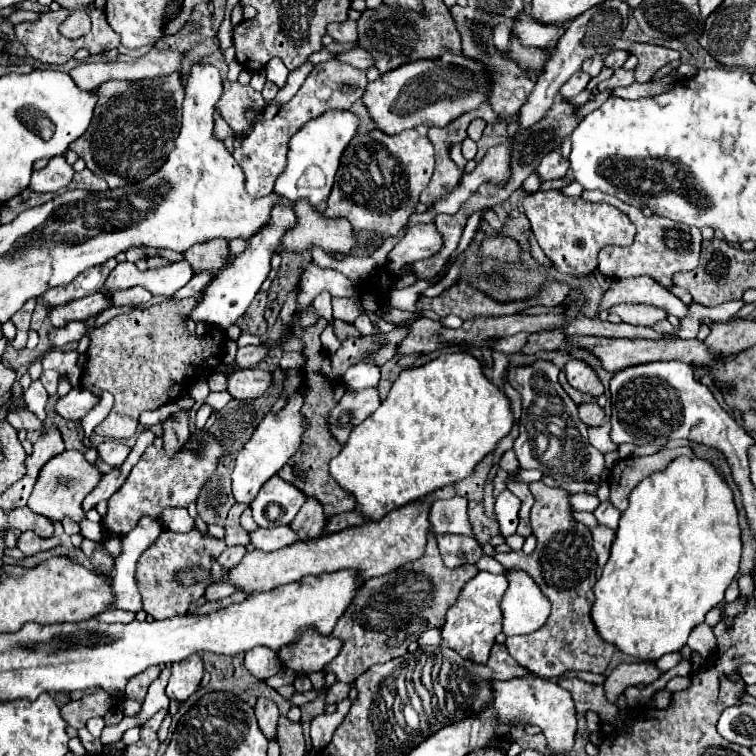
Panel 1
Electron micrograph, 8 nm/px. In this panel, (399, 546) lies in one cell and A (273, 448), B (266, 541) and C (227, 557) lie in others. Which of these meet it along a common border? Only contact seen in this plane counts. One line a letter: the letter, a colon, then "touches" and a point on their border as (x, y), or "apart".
A: apart
B: touches (276, 549)
C: touches (238, 563)

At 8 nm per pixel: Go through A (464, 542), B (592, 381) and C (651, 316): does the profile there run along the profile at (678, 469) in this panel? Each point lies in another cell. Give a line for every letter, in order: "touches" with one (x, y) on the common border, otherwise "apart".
A: apart
B: apart
C: apart

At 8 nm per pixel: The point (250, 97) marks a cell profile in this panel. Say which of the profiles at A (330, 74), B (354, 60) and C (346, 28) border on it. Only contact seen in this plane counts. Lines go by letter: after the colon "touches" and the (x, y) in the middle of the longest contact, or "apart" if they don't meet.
A: touches (249, 130)
B: apart
C: apart

